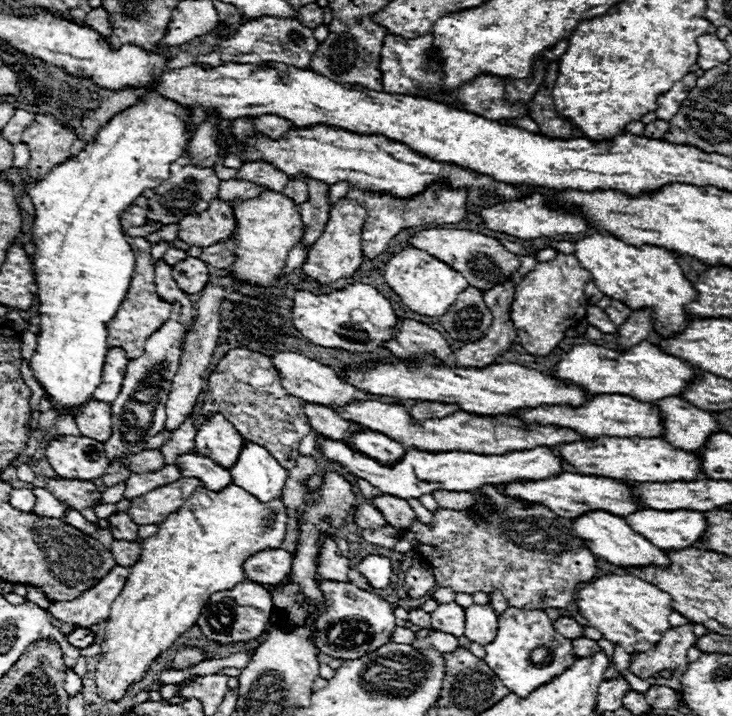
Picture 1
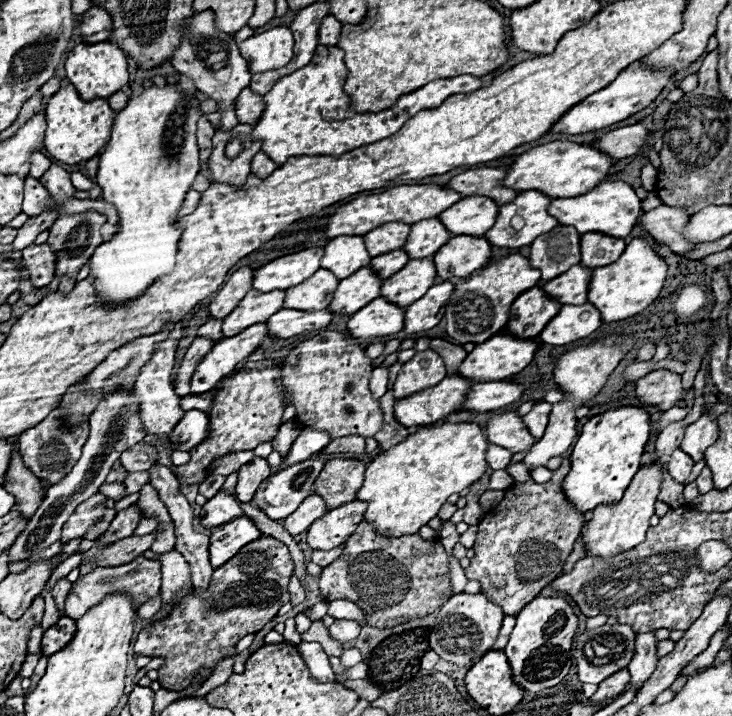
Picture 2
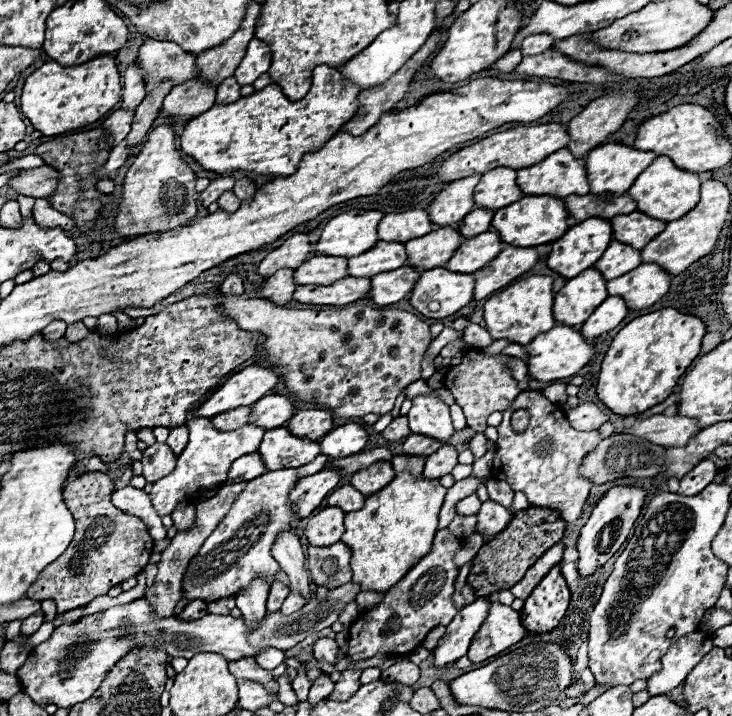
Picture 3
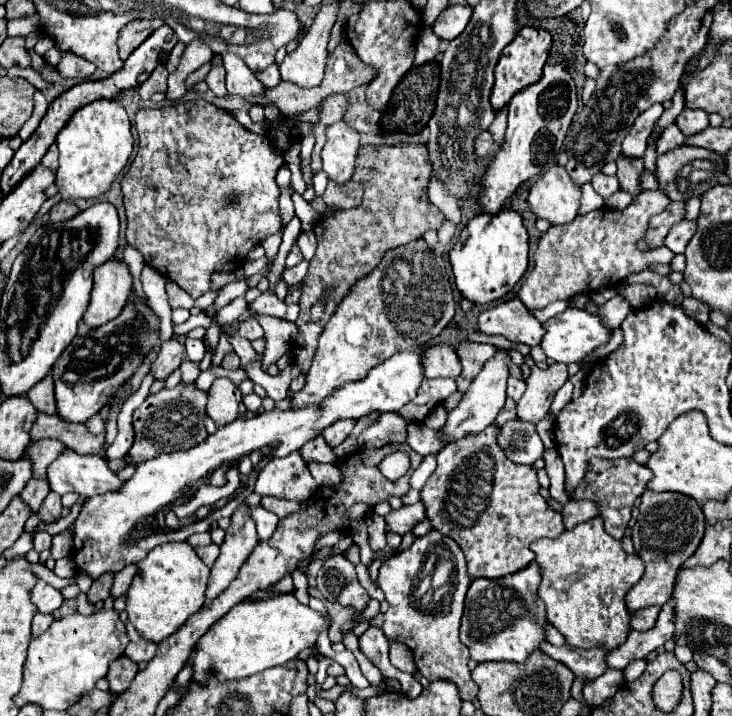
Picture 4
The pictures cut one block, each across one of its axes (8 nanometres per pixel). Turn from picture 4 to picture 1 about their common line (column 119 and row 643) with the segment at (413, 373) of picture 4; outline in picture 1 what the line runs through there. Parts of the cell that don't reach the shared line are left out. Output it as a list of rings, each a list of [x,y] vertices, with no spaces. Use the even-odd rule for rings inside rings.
[[[508,608],[498,618],[498,636],[494,638],[494,642],[490,642],[484,648],[486,648],[484,662],[488,662],[488,666],[492,666],[494,674],[504,682],[504,686],[508,686],[520,698],[528,698],[542,684],[552,682],[558,674],[570,668],[578,658],[572,650],[572,642],[554,630],[552,620],[542,610]],[[536,648],[548,648],[554,660],[550,664],[534,664],[530,656],[532,650]]]

